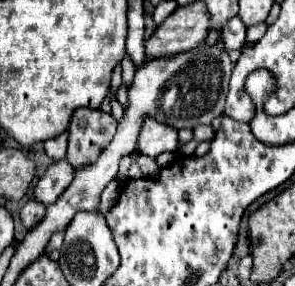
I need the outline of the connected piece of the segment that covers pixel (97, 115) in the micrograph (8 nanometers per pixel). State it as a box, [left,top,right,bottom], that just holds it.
[67,107,117,169]

